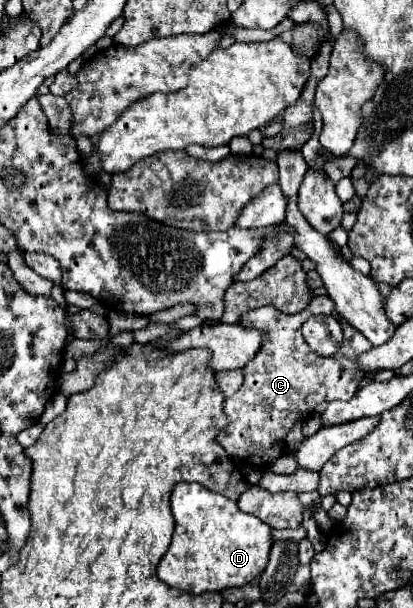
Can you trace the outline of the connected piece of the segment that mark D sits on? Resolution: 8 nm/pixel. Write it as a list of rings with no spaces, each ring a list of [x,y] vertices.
[[[178,483],[172,491],[176,521],[172,543],[158,563],[158,577],[182,591],[242,587],[256,579],[268,563],[272,529],[254,515],[242,513],[236,501],[212,493],[198,483]]]

